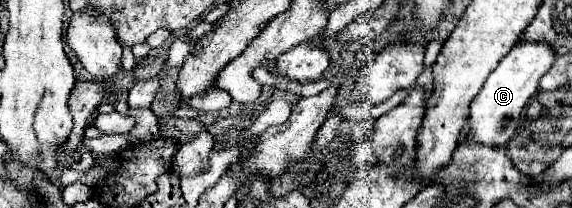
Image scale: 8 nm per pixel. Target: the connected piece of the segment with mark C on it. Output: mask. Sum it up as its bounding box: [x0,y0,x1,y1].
[467,40,555,146]

